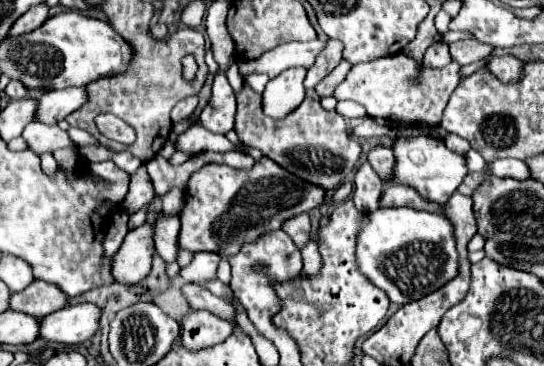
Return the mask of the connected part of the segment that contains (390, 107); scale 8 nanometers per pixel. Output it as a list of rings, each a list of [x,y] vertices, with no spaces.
[[[395,54],[395,56],[385,56],[365,64],[351,66],[347,78],[335,88],[333,96],[337,100],[353,100],[365,106],[367,116],[375,116],[375,118],[397,116],[409,122],[423,120],[429,124],[439,124],[447,100],[459,80],[461,76],[457,62],[451,62],[445,68],[437,68],[437,70],[423,66],[419,72],[419,66],[417,62],[413,62],[413,58],[405,54]]]

